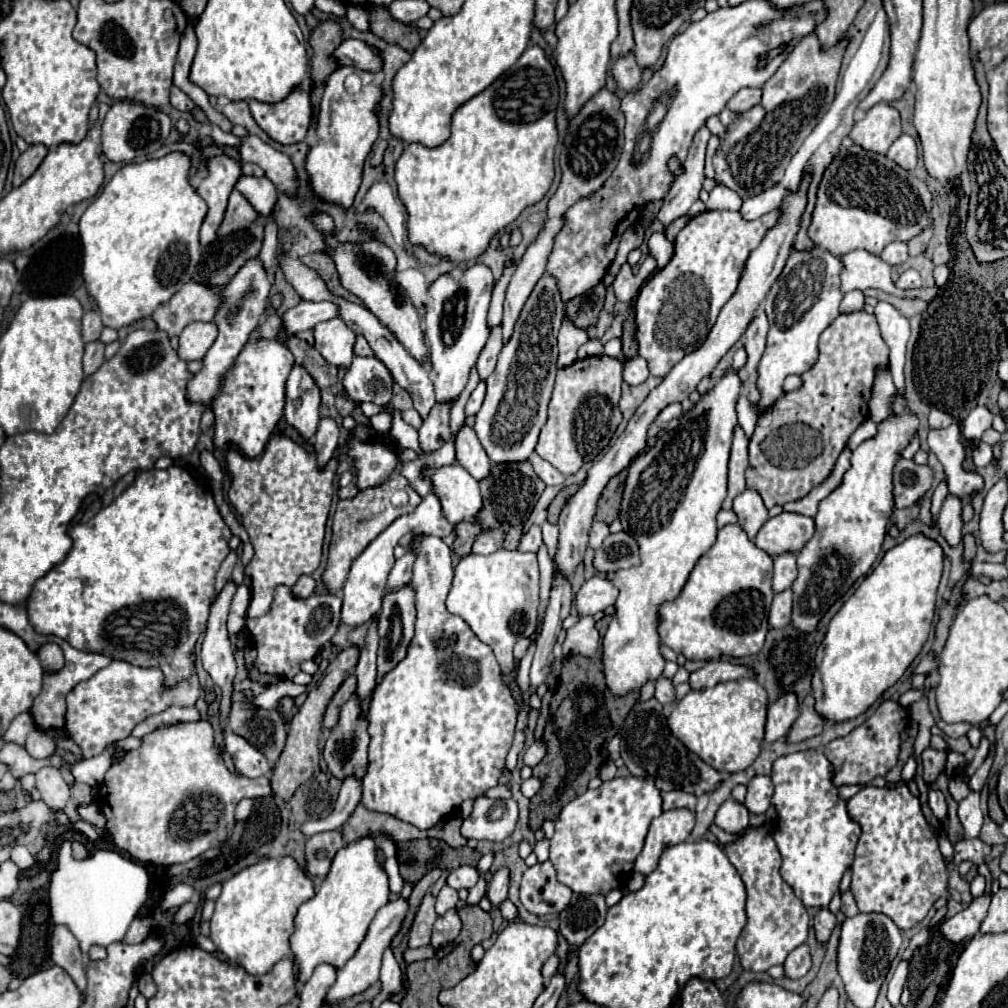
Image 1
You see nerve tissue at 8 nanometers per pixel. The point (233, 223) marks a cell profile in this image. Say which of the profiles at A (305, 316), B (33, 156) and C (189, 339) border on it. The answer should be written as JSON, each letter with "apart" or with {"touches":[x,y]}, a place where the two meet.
{"A":"apart","B":"apart","C":"apart"}

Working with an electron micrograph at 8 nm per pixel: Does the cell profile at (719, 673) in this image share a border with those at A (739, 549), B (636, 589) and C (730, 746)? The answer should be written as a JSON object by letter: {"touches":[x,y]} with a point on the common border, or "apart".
{"A":{"touches":[721,657]},"B":"apart","C":{"touches":[723,681]}}

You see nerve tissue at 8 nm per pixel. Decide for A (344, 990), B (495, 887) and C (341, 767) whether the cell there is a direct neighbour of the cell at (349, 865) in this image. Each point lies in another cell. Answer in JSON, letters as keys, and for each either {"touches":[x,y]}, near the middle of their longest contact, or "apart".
{"A":{"touches":[364,937]},"B":"apart","C":"apart"}

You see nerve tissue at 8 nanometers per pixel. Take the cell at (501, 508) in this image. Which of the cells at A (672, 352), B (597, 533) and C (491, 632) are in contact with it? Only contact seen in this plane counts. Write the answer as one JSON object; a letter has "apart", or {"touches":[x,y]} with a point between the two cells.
{"A":"apart","B":"apart","C":{"touches":[509,548]}}

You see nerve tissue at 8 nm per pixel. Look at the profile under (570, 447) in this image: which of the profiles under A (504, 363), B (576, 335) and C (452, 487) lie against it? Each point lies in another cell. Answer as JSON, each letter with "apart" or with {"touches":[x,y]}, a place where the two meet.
{"A":{"touches":[547,410]},"B":{"touches":[568,365]},"C":"apart"}

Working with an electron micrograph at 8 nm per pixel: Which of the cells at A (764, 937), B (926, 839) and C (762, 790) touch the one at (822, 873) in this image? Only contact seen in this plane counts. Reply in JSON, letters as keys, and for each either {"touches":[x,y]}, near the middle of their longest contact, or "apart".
{"A":{"touches":[780,871]},"B":{"touches":[860,830]},"C":{"touches":[773,790]}}

